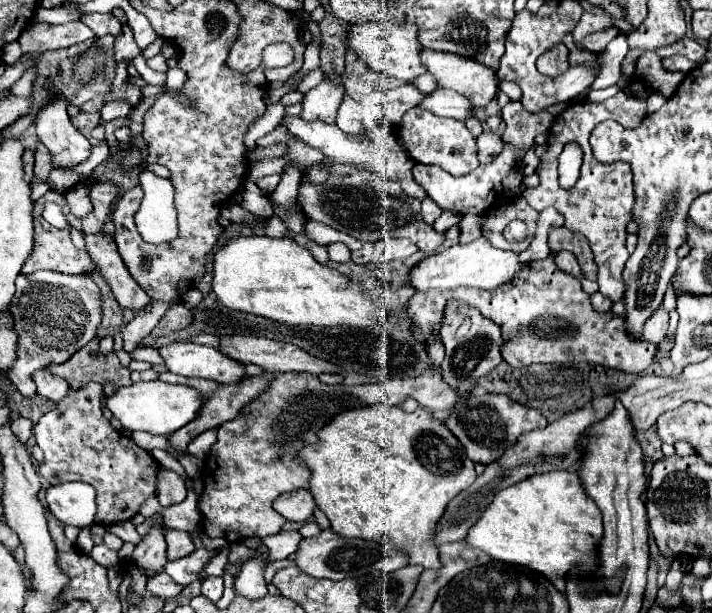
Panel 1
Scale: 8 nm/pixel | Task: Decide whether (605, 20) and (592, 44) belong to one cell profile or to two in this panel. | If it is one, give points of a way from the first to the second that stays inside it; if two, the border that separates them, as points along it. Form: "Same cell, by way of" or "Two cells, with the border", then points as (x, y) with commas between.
Two cells, with the border (575, 41), (581, 41), (581, 38), (584, 38), (586, 35), (589, 35), (590, 33), (595, 33), (598, 31), (603, 31), (604, 29), (614, 27)

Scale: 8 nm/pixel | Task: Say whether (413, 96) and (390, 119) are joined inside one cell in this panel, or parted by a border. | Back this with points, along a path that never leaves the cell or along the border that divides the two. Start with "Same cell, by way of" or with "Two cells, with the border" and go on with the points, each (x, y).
Same cell, by way of (405, 107)

